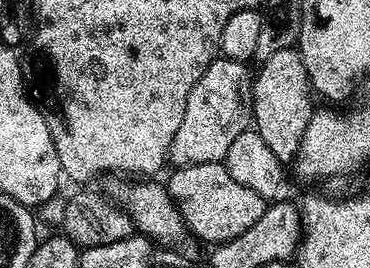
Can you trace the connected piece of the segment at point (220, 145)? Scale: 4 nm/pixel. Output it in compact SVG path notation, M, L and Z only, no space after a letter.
M216 57L209 68L205 68L205 76L193 84L193 92L189 92L189 100L185 100L185 117L177 127L177 136L173 136L169 155L172 167L223 162L226 159L233 140L237 140L241 132L252 129L252 81L252 67L232 58Z

